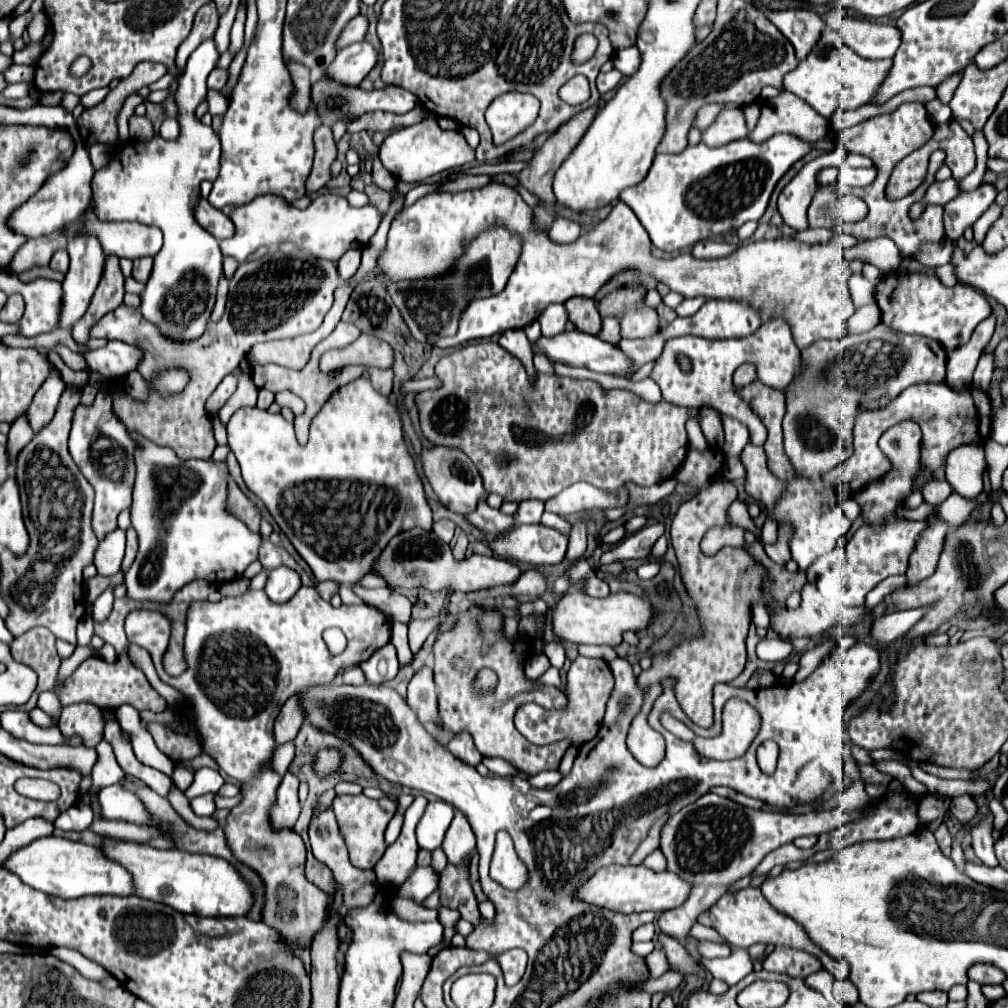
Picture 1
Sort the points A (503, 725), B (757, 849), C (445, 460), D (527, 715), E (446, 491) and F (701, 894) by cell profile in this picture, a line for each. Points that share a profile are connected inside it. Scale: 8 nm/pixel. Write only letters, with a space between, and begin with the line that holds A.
A
B F
C E
D

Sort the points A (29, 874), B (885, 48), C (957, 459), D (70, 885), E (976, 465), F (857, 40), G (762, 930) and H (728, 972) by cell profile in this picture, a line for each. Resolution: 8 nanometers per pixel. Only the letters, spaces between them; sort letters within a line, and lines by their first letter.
A D
B F
C E
G
H

